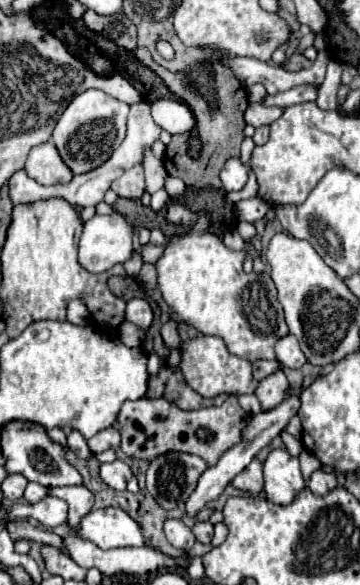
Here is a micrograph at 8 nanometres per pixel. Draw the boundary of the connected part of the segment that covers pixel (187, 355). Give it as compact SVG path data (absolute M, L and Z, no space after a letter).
M168 319L162 325L160 333L162 333L164 345L168 349L178 349L180 359L182 359L180 361L182 375L184 375L186 383L196 393L200 393L202 397L218 397L222 393L240 397L240 395L246 395L246 393L254 393L258 381L252 375L252 363L232 355L226 349L226 343L220 337L204 337L204 335L200 335L200 337L192 337L188 341L182 341L180 333L178 333L178 323L174 319Z

